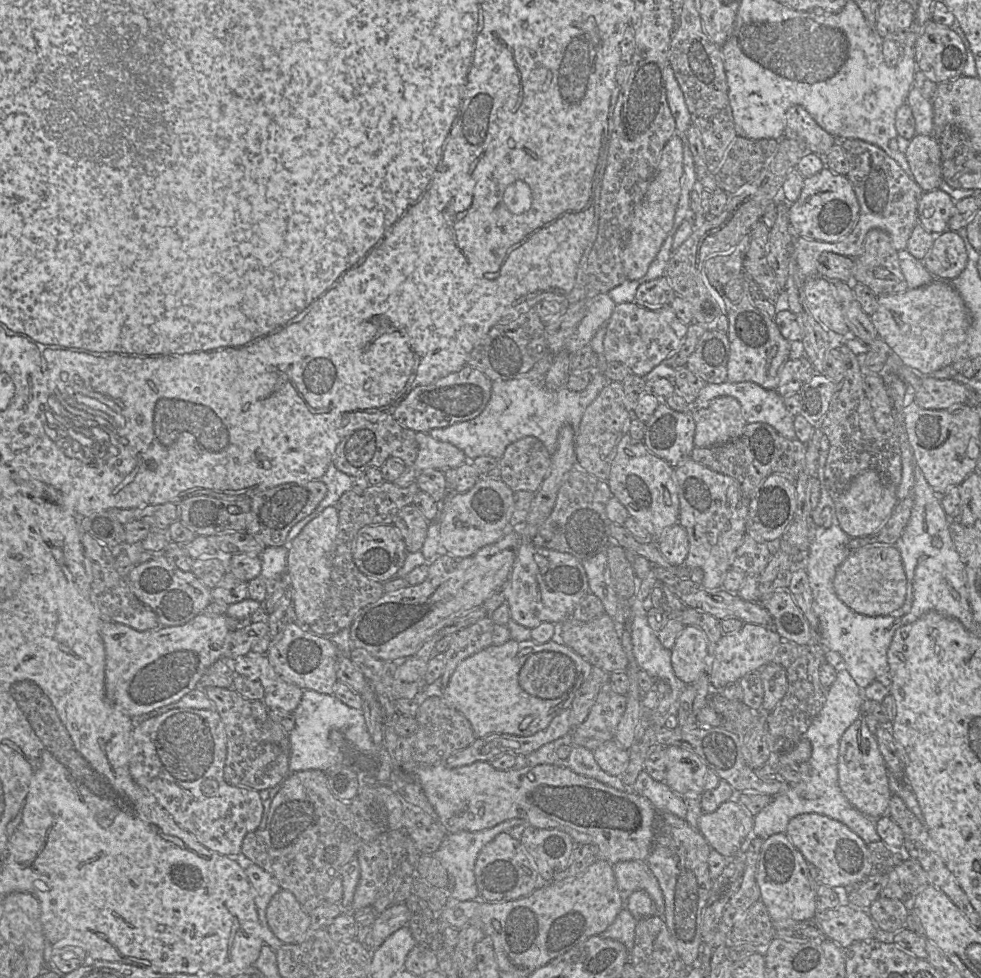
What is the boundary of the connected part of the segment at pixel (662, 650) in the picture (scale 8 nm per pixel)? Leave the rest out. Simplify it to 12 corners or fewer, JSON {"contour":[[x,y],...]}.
{"contour":[[638,595],[631,635],[633,653],[649,675],[680,693],[671,651],[649,626]]}

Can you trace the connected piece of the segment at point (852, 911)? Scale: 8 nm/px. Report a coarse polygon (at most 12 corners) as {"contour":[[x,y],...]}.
{"contour":[[840,904],[817,912],[826,937],[842,949],[856,941],[891,942],[867,909]]}

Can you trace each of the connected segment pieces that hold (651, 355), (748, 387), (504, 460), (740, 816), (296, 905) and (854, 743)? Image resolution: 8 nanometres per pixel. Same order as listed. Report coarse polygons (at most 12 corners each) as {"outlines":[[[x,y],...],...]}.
{"outlines":[[[616,304],[604,358],[646,377],[682,345],[670,306]],[[753,382],[709,383],[692,406],[738,400],[747,423],[766,423],[797,439],[794,416],[777,391]],[[538,438],[507,446],[500,479],[514,492],[536,493],[551,457]],[[735,799],[703,813],[697,830],[732,858],[752,835],[753,816]],[[286,890],[273,896],[266,919],[283,944],[302,943],[310,913]],[[864,717],[839,742],[838,784],[848,802],[888,816],[889,772]]]}

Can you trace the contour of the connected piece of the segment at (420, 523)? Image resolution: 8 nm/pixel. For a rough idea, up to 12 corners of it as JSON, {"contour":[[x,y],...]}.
{"contour":[[415,506],[403,507],[393,524],[408,552],[421,551],[430,522]]}

